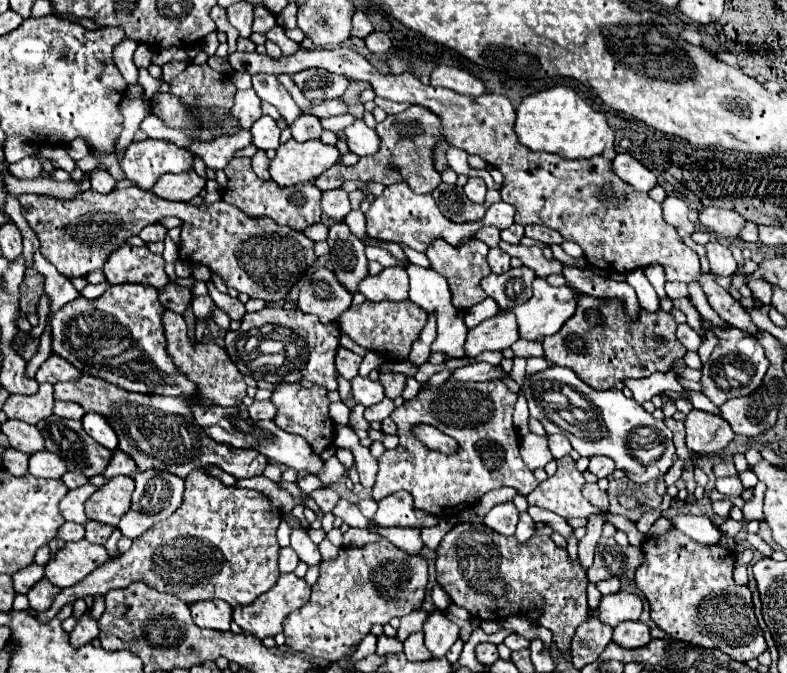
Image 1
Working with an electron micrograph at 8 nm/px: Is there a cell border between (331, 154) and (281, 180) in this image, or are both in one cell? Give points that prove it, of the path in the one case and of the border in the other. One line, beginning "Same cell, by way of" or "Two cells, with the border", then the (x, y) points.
Same cell, by way of (299, 160)

